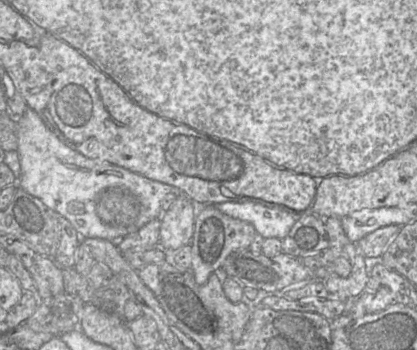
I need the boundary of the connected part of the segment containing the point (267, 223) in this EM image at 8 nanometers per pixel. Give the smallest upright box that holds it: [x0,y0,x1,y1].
[203,202,298,240]

